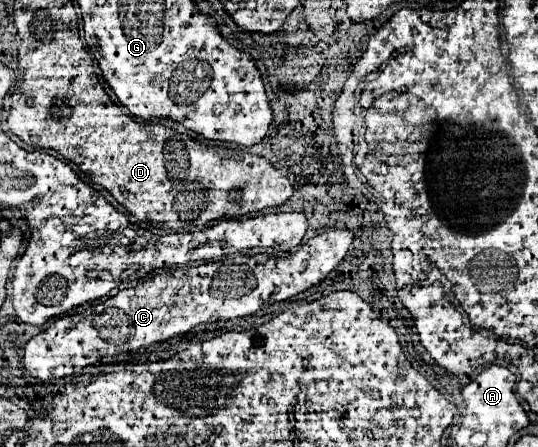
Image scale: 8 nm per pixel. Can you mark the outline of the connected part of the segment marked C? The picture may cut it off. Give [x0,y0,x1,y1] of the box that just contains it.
[22,229,354,381]

